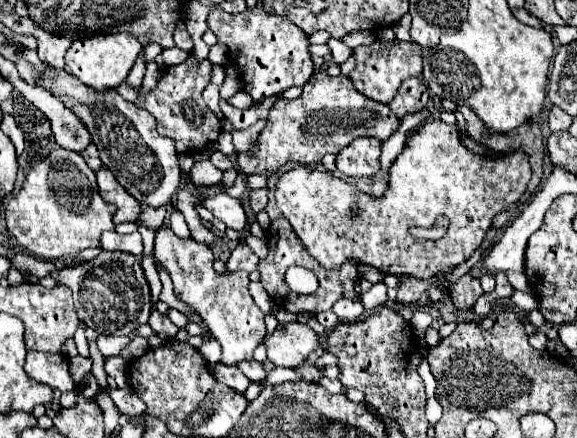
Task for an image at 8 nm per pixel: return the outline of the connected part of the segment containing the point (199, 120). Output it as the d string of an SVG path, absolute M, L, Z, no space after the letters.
M191 56L187 62L163 70L157 86L135 100L135 106L145 108L155 116L159 134L173 138L177 152L191 154L191 150L195 148L217 142L221 134L221 120L209 110L209 106L201 98L201 92L209 84L209 80L211 80L211 62L197 60L195 56Z

